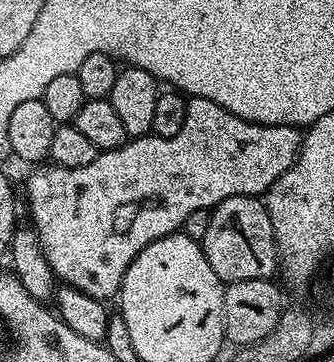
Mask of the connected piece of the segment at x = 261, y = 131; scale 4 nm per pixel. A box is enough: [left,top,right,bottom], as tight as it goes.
[26,98,303,300]

